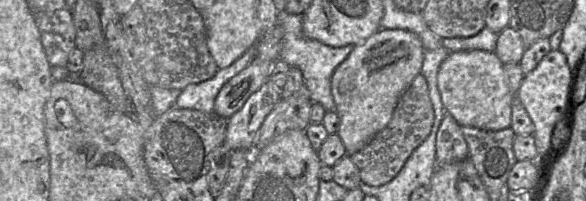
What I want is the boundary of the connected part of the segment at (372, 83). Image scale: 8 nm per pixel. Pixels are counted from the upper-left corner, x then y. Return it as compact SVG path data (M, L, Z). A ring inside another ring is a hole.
M380 29L363 44L356 45L349 56L334 71L331 79L331 92L339 117L338 135L348 155L363 149L369 141L390 122L402 94L421 72L424 48L420 38L402 29Z

